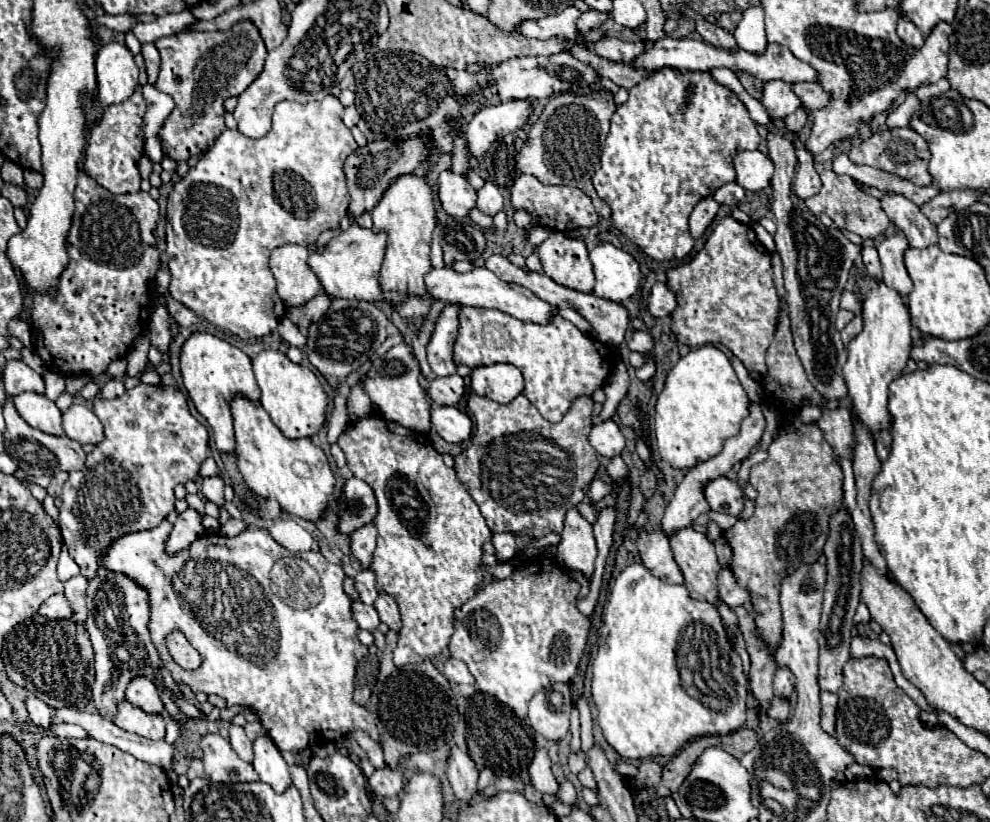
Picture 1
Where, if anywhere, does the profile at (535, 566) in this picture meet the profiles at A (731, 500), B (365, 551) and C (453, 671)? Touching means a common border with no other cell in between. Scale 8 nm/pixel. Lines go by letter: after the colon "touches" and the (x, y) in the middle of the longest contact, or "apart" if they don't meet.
A: apart
B: apart
C: touches (466, 666)

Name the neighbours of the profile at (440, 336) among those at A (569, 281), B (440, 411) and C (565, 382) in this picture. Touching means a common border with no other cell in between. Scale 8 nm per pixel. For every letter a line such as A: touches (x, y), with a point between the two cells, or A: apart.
A: apart
B: apart
C: touches (455, 336)

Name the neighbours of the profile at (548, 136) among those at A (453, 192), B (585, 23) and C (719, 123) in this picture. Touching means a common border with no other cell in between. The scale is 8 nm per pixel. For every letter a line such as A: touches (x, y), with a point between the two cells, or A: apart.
A: apart
B: apart
C: touches (599, 165)

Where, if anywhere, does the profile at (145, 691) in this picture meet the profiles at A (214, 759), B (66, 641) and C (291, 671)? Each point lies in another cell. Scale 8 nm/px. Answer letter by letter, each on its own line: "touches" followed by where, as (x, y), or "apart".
A: apart
B: apart
C: apart

